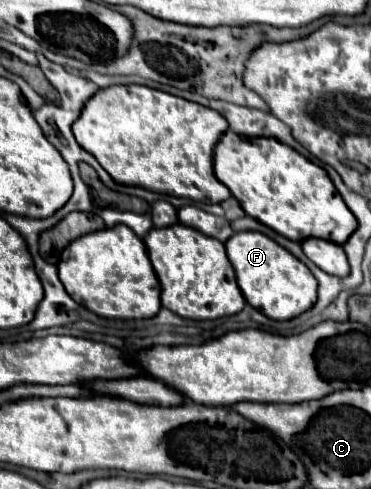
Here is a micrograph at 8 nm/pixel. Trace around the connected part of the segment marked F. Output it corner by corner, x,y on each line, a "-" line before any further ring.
256,231
234,233
226,241
228,259
236,271
236,281
240,285
246,301
270,319
286,321
308,311
316,301
316,279
308,267
296,259
290,251
280,247
270,237

